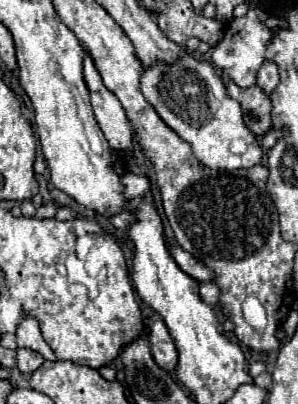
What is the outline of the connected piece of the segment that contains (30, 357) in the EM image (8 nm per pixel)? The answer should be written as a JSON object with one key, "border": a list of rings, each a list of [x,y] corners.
{"border":[[[19,348],[19,350],[17,350],[17,362],[19,362],[19,364],[17,364],[19,372],[31,374],[31,372],[35,372],[35,370],[43,364],[43,356],[37,354],[37,352],[33,352],[33,350]]]}

